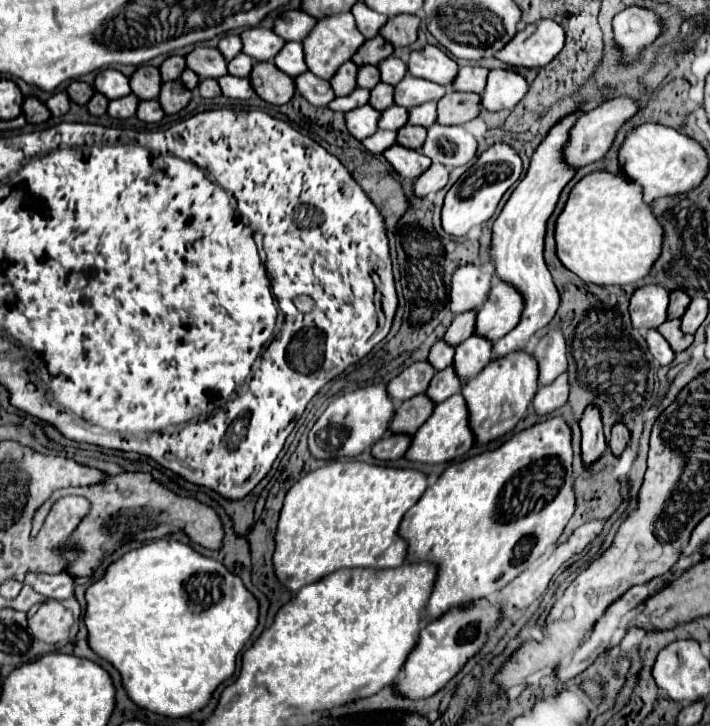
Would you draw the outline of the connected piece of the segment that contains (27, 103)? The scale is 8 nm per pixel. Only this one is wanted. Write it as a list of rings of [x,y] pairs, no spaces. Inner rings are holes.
[[[28,97],[28,99],[24,99],[22,113],[24,113],[24,117],[26,117],[28,123],[44,123],[44,121],[50,119],[46,105],[40,103],[36,97]]]

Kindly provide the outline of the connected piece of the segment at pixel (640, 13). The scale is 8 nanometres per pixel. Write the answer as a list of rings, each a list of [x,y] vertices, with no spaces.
[[[630,7],[614,17],[614,33],[620,49],[628,57],[636,57],[642,47],[650,45],[658,37],[660,21],[648,9]]]

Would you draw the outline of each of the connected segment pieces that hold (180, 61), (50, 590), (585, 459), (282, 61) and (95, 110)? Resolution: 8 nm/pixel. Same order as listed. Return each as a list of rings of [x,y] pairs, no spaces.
[[[170,55],[170,57],[164,59],[164,63],[158,69],[160,69],[162,81],[176,81],[180,77],[180,73],[186,69],[184,67],[184,57]]]
[[[26,573],[26,585],[30,585],[36,593],[48,597],[48,599],[68,599],[74,595],[74,583],[68,573],[58,575],[46,575],[46,573]]]
[[[588,407],[588,411],[584,411],[584,417],[580,419],[580,431],[582,431],[582,463],[590,467],[606,451],[600,411],[596,411],[596,407]]]
[[[288,41],[278,55],[274,57],[274,65],[284,71],[290,77],[296,77],[300,73],[306,71],[306,63],[304,63],[304,53],[302,53],[302,43],[294,43]]]
[[[94,93],[94,95],[92,95],[92,99],[86,103],[88,113],[90,113],[90,115],[94,115],[94,117],[104,115],[104,113],[106,113],[106,107],[108,107],[108,101],[106,101],[106,99],[104,99],[104,95],[100,95],[100,93]]]

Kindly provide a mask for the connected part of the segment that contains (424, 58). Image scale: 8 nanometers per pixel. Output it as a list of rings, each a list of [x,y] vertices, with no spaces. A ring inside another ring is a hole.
[[[426,45],[422,51],[412,51],[406,65],[408,65],[408,73],[412,73],[414,77],[436,81],[448,89],[458,71],[456,61],[434,45]]]

